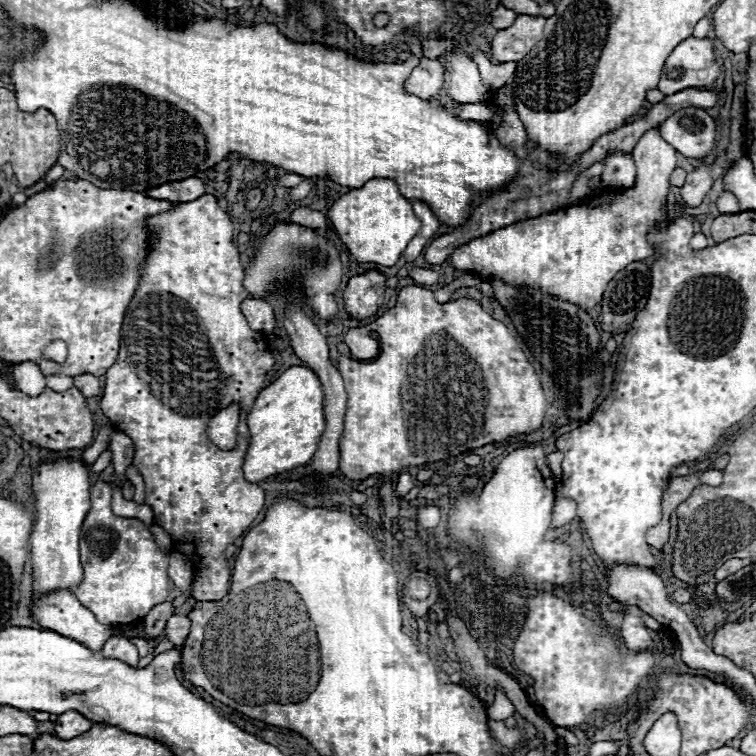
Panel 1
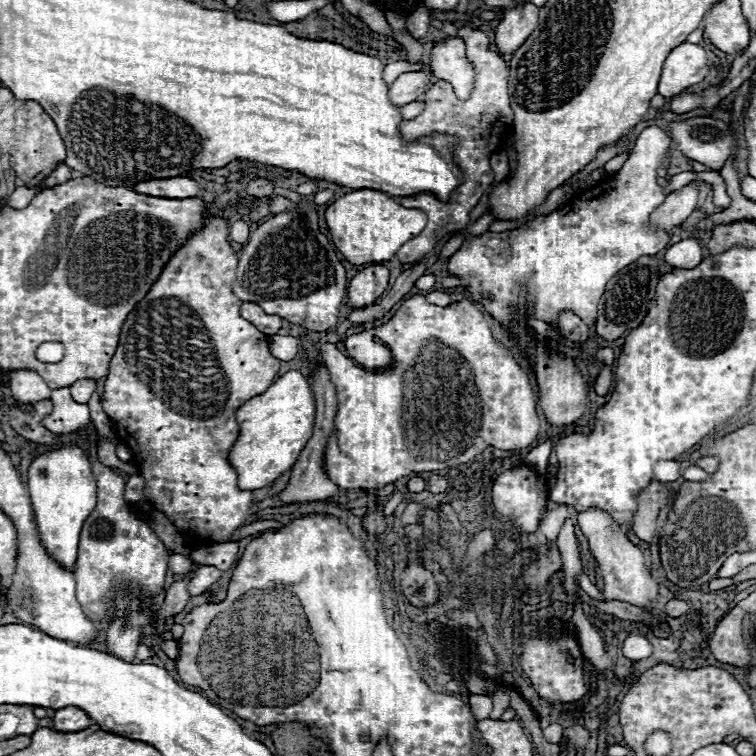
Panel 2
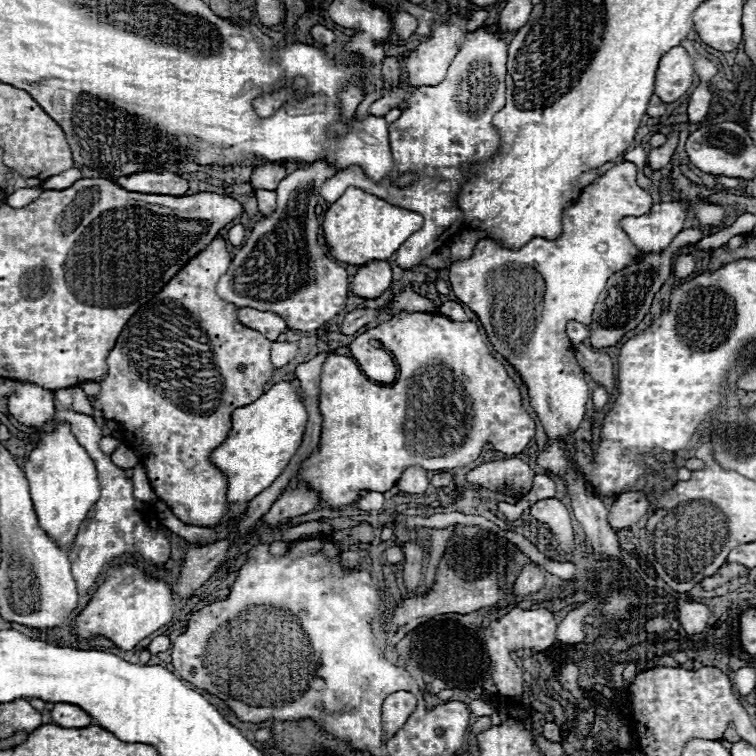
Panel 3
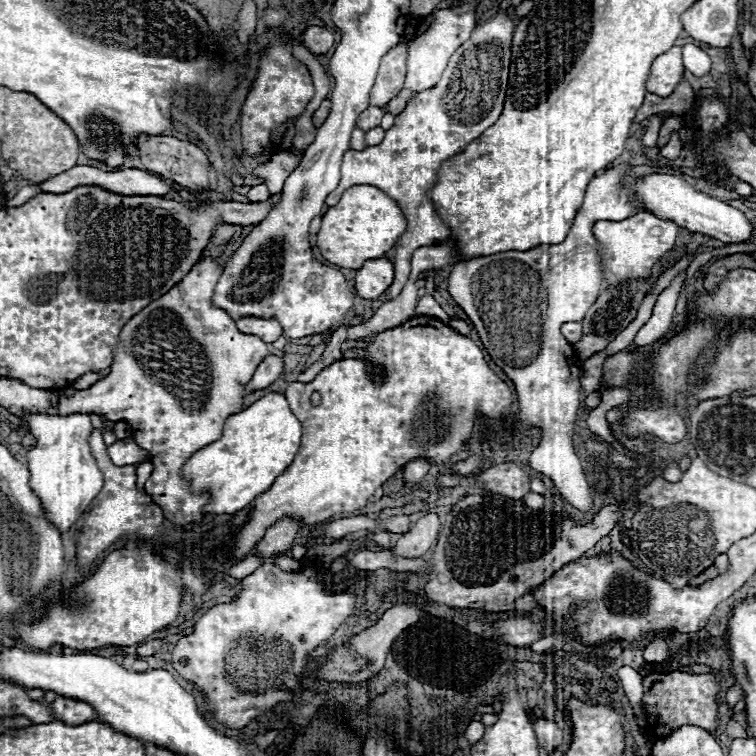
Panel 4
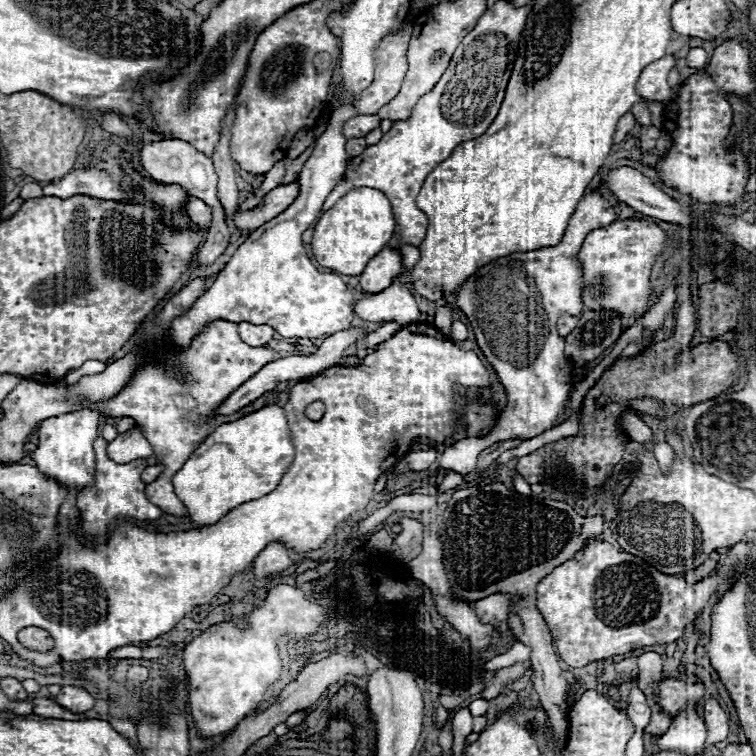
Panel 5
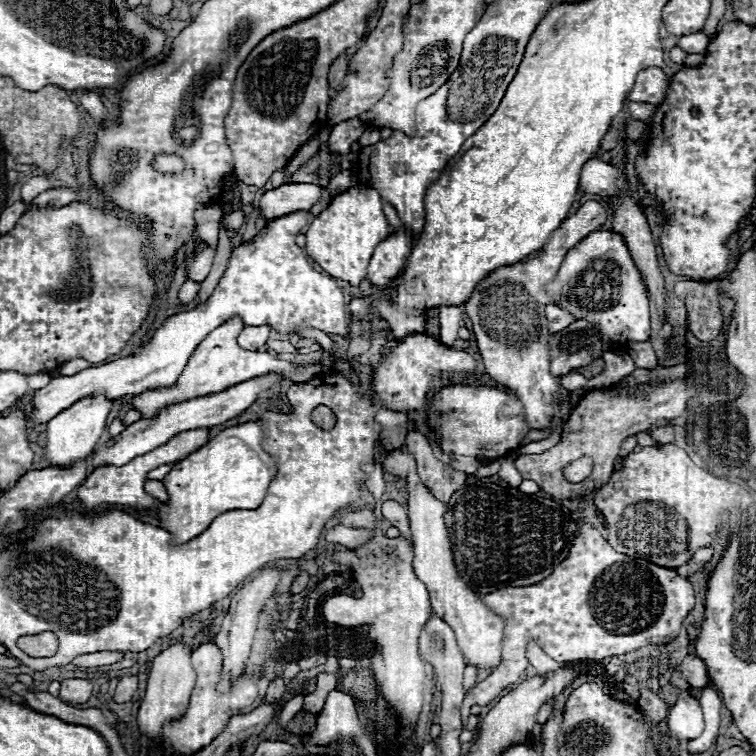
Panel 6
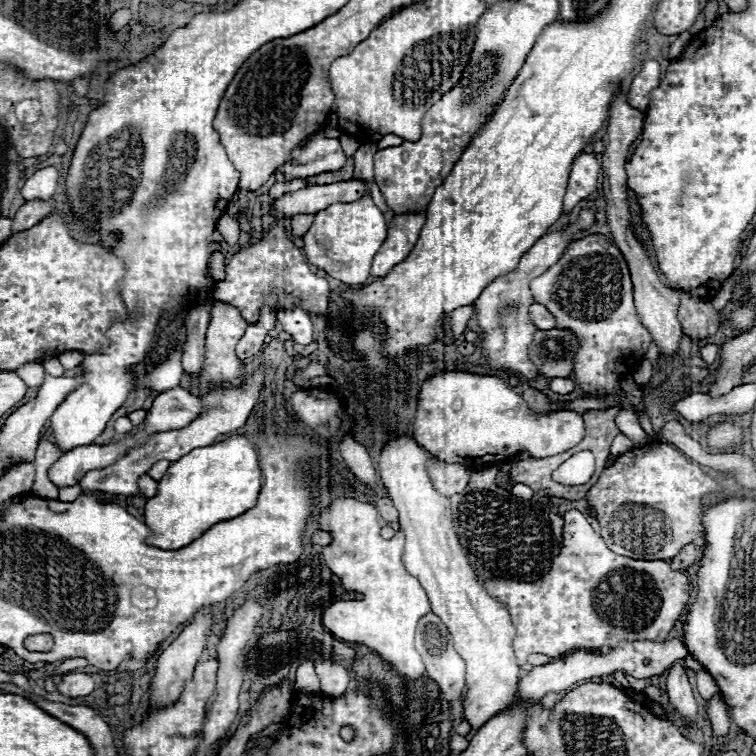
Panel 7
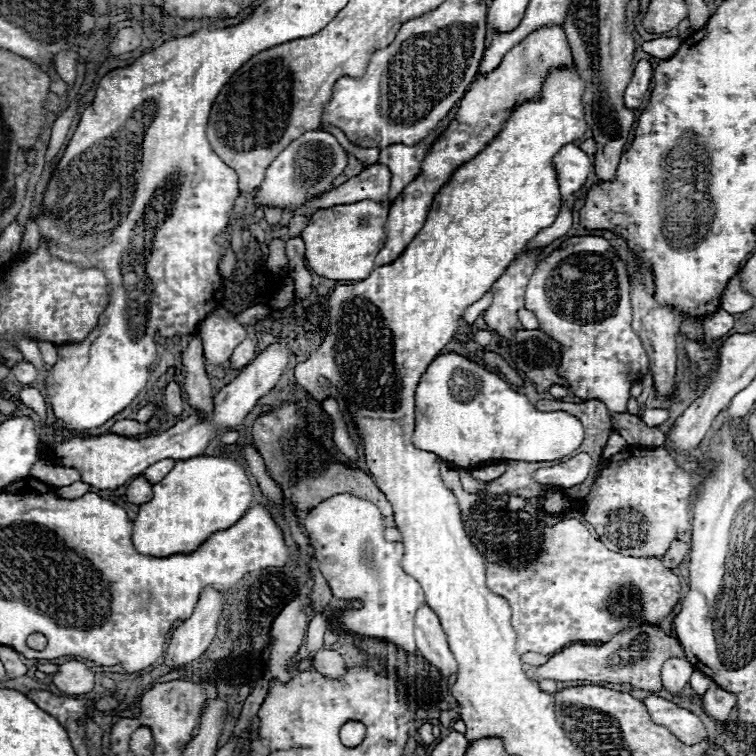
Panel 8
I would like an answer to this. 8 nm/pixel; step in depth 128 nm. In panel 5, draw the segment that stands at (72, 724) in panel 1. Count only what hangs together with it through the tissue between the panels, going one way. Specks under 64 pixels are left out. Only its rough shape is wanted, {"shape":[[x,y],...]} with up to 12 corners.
{"shape":[[64,686],[54,700],[74,714],[92,710],[92,694]]}

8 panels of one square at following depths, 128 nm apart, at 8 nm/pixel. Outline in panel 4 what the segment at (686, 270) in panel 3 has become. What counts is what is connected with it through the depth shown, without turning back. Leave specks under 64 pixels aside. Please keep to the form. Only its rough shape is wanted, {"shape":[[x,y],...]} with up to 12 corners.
{"shape":[[686,270],[658,296],[636,346],[654,344],[670,332]]}

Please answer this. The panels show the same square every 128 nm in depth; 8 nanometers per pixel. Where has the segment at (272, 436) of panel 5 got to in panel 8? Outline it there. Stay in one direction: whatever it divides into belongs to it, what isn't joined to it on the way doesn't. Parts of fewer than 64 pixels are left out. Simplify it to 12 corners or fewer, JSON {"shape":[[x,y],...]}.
{"shape":[[232,456],[178,460],[140,506],[148,556],[196,550],[246,514]]}

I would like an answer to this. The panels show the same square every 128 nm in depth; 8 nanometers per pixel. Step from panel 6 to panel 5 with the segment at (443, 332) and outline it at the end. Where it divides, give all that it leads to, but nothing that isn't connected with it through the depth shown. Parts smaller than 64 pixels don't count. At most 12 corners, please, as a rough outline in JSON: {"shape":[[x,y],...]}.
{"shape":[[444,306],[436,312],[436,328],[450,338],[452,308]]}

